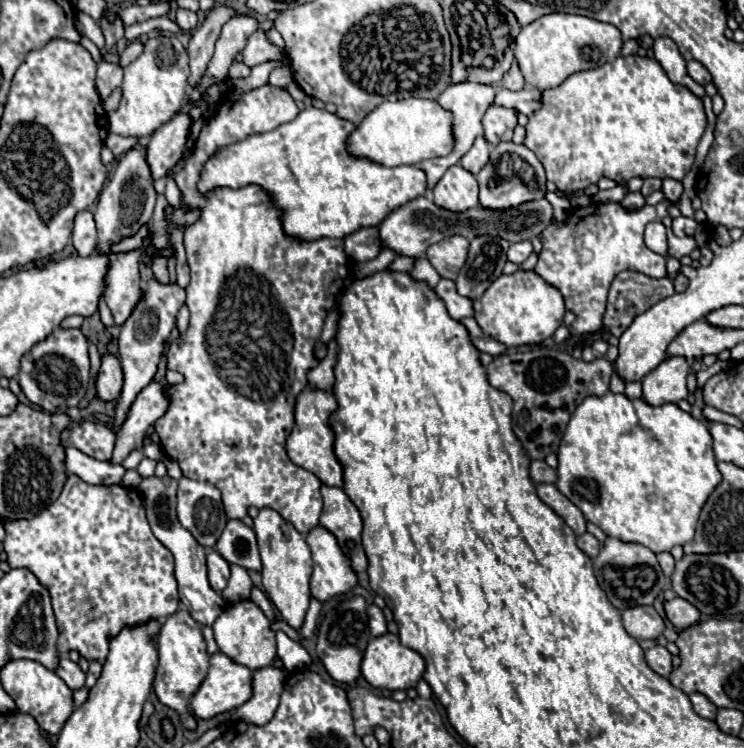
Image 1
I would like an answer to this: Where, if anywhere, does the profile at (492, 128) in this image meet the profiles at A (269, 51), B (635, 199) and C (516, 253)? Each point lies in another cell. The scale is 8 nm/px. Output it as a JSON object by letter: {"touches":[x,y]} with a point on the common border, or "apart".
{"A":"apart","B":"apart","C":"apart"}

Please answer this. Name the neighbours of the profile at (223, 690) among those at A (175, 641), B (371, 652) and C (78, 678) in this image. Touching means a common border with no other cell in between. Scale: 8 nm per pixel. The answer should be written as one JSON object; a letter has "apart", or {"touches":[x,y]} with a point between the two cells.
{"A":{"touches":[198,688]},"B":"apart","C":"apart"}

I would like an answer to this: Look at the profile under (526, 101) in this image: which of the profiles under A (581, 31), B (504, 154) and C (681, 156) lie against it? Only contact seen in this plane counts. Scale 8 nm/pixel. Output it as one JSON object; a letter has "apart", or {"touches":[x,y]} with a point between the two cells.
{"A":{"touches":[535,86]},"B":"apart","C":{"touches":[541,104]}}

